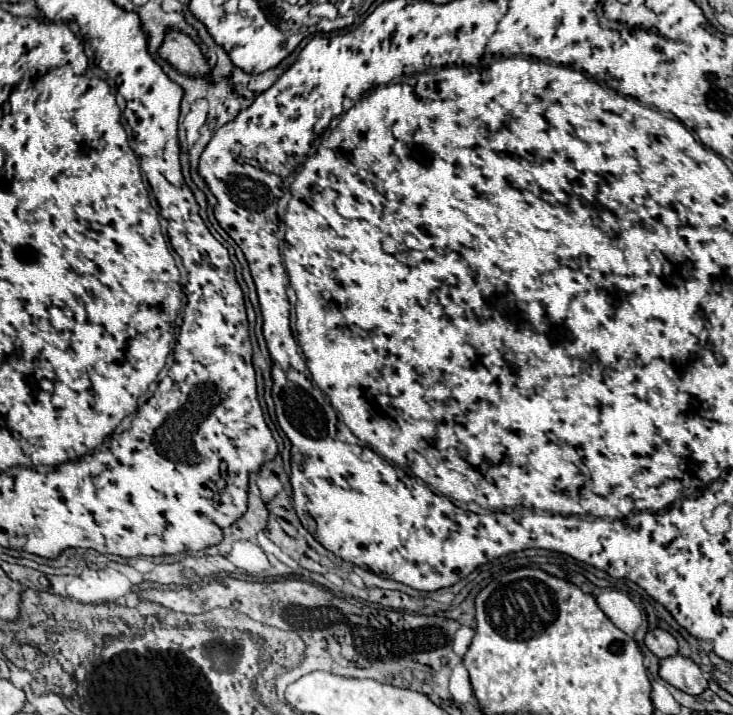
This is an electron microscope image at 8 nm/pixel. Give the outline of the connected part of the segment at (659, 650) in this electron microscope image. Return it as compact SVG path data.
M653 629L653 631L649 631L647 637L645 637L645 645L647 645L647 649L649 649L651 653L655 653L659 659L673 657L673 655L677 655L677 649L679 649L675 637L673 637L671 633L663 631L663 629Z

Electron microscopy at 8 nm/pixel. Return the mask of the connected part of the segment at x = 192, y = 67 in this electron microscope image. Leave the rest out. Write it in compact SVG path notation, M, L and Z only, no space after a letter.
M167 29L165 39L159 47L159 55L169 61L177 71L185 75L205 75L209 73L211 65L209 61L201 55L199 47L189 35L183 35L177 29Z

